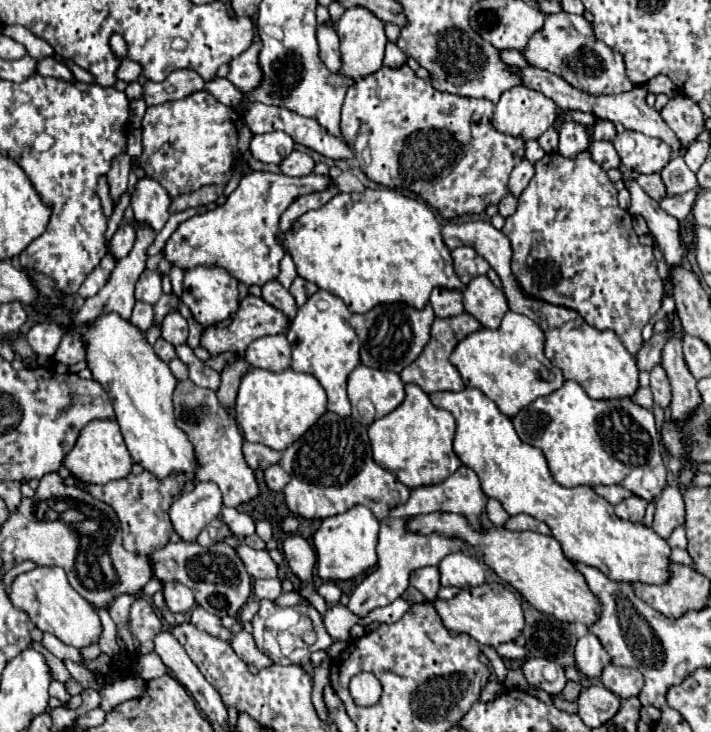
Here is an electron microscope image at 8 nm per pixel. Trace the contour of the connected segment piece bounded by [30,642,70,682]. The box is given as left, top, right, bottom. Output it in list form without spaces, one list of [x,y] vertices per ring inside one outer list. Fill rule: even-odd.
[[[32,642],[30,646],[32,646],[36,652],[40,652],[40,654],[44,656],[44,660],[46,660],[46,664],[48,664],[50,674],[52,674],[52,678],[54,678],[54,680],[60,680],[60,682],[70,680],[70,674],[68,674],[66,666],[64,666],[64,662],[62,662],[60,658],[56,658],[52,652],[48,652],[40,642]]]

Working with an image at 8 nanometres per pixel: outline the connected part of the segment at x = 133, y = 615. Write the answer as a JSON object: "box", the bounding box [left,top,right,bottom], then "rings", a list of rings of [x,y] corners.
{"box":[130,598,162,654],"rings":[[[136,598],[130,608],[130,632],[138,644],[138,654],[148,654],[154,648],[154,638],[162,630],[162,618],[154,610],[154,606],[144,600]]]}

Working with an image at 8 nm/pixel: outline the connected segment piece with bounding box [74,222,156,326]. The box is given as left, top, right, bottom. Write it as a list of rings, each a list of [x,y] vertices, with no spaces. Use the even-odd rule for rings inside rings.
[[[136,222],[136,242],[134,242],[134,248],[130,250],[130,254],[128,254],[124,260],[118,260],[118,262],[116,262],[116,268],[114,268],[114,272],[110,274],[106,286],[104,286],[96,296],[86,298],[84,306],[80,308],[80,312],[78,312],[76,318],[74,318],[74,324],[84,326],[84,322],[92,322],[92,318],[98,318],[100,314],[108,314],[108,312],[112,312],[112,310],[116,310],[122,318],[130,318],[130,314],[132,314],[132,300],[136,302],[136,298],[134,298],[134,284],[136,284],[138,276],[140,276],[140,274],[144,272],[144,268],[146,268],[148,248],[152,246],[154,238],[156,238],[156,230],[154,230],[150,224],[146,224],[146,222]]]

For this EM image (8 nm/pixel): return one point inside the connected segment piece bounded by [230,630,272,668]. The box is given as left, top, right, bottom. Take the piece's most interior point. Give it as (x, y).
(243, 643)

